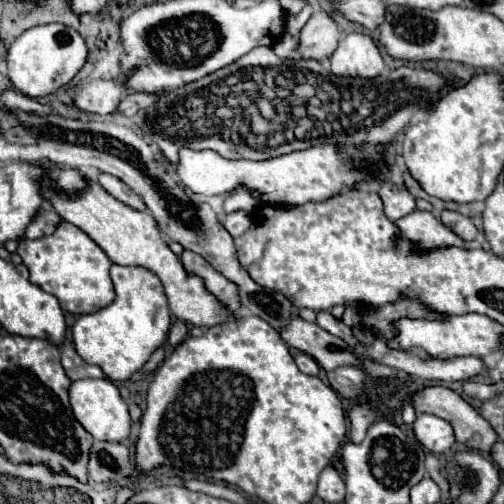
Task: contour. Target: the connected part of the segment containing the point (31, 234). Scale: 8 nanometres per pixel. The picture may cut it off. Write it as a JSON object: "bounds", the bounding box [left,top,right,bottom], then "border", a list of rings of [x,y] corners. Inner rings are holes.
{"bounds":[25,207,61,239],"border":[[[41,207],[39,213],[35,215],[35,219],[27,225],[25,229],[25,237],[27,239],[39,239],[39,237],[45,237],[45,235],[51,235],[57,227],[57,223],[61,221],[61,217],[57,215],[55,209],[51,207]]]}

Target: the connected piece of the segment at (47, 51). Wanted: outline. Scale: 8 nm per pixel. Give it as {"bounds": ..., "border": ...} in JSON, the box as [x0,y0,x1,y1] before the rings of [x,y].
{"bounds":[7,23,87,99],"border":[[[47,23],[27,29],[11,43],[7,53],[7,77],[17,91],[37,99],[55,93],[59,87],[67,85],[85,65],[85,59],[87,47],[75,29],[61,23]]]}

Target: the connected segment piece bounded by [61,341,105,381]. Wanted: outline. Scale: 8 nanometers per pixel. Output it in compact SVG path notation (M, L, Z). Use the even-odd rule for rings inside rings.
M65 341L65 343L61 345L61 363L63 363L63 369L65 369L65 373L67 373L67 377L69 377L71 381L87 379L87 377L97 377L97 379L103 379L103 377L105 377L105 373L103 373L99 367L85 363L85 361L77 355L77 351L73 349L73 345L71 345L69 341Z

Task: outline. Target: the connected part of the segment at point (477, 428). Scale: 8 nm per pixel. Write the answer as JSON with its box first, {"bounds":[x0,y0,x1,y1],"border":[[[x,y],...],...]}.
{"bounds":[413,385,499,451],"border":[[[433,385],[433,387],[427,387],[421,395],[415,395],[413,399],[413,407],[417,413],[433,413],[437,417],[443,417],[447,419],[453,429],[455,429],[455,439],[463,445],[467,445],[469,449],[475,449],[475,451],[491,451],[491,447],[499,441],[495,429],[491,427],[489,421],[483,419],[481,413],[477,413],[467,401],[463,401],[455,391],[451,389],[445,389],[445,387],[439,387],[439,385]]]}

